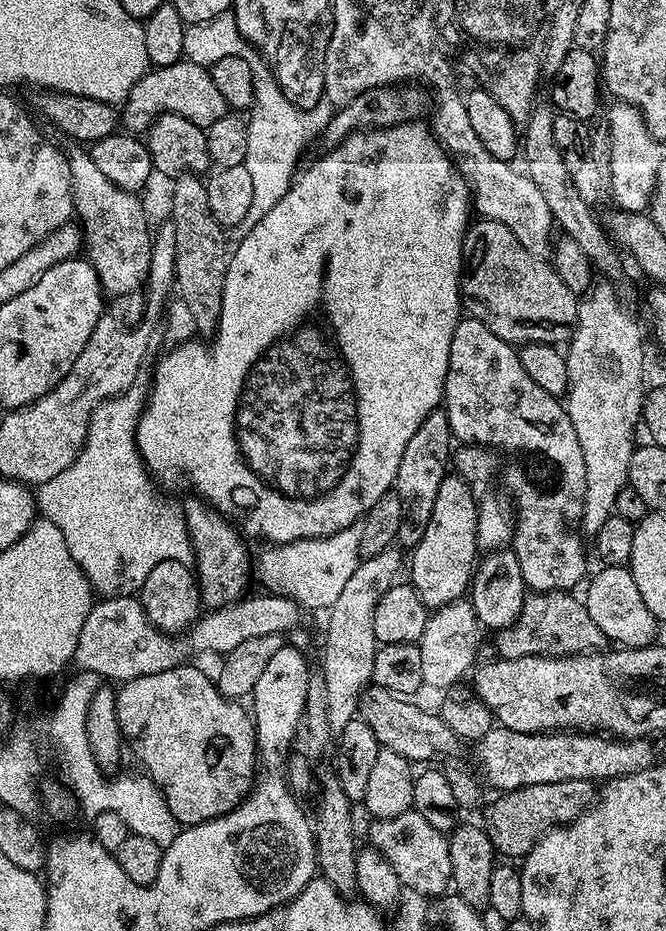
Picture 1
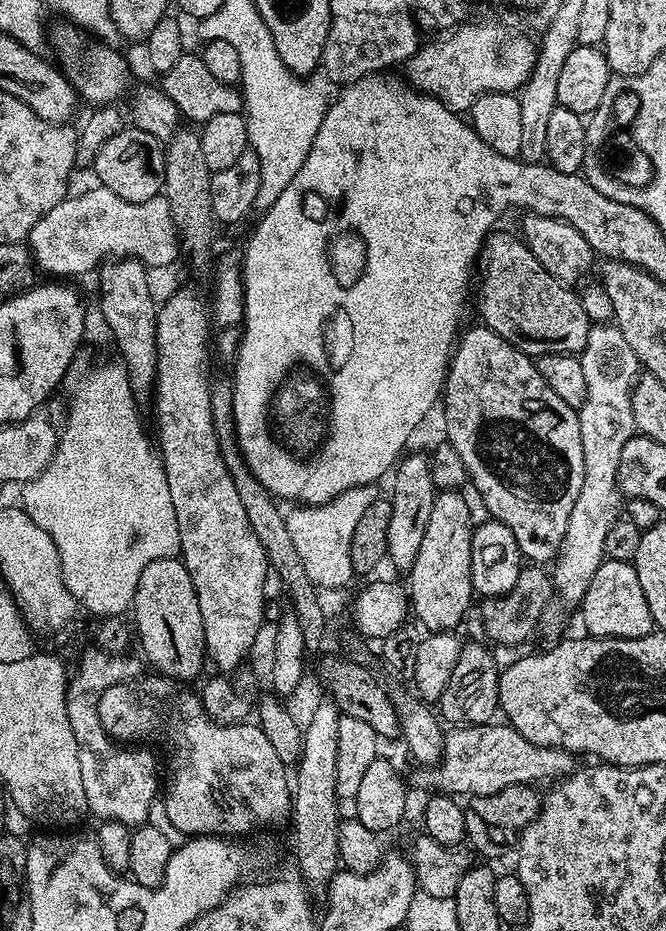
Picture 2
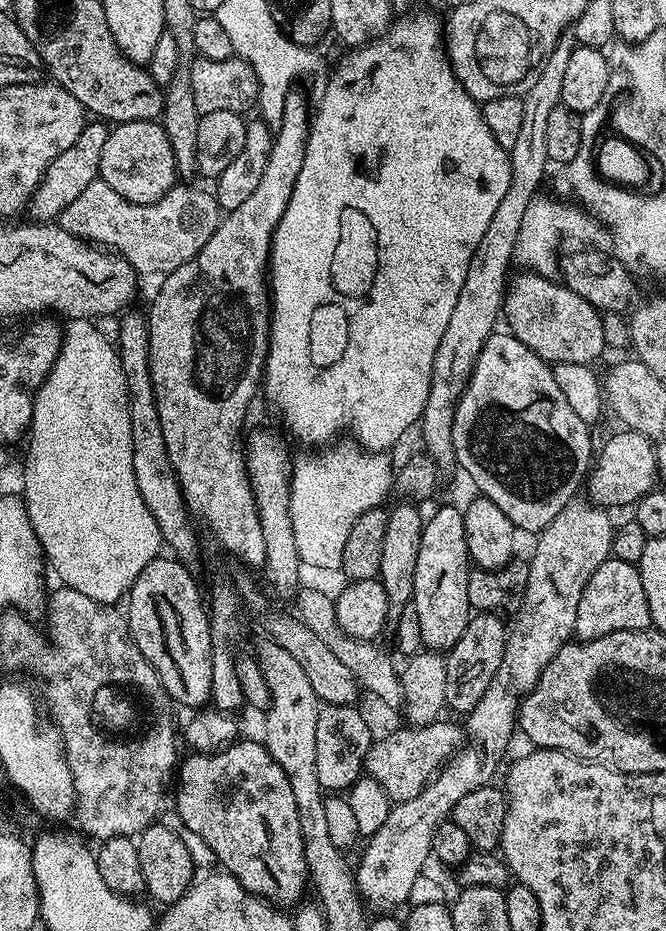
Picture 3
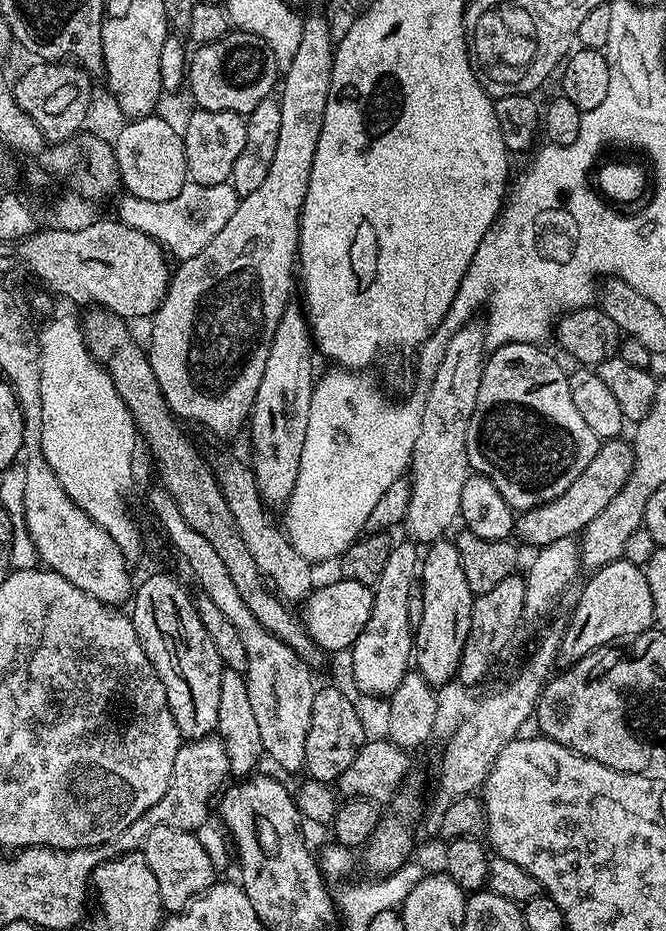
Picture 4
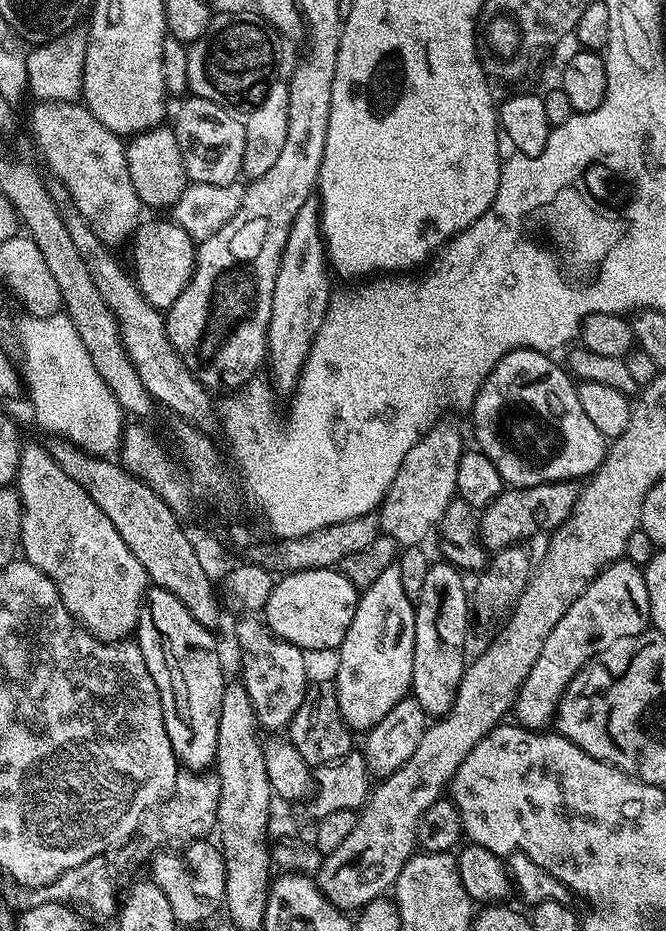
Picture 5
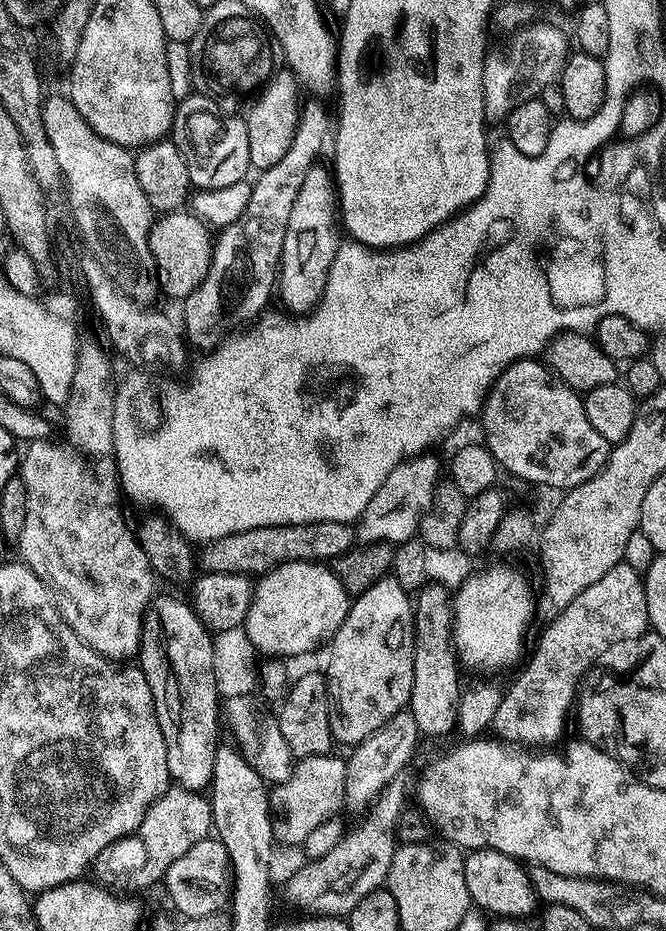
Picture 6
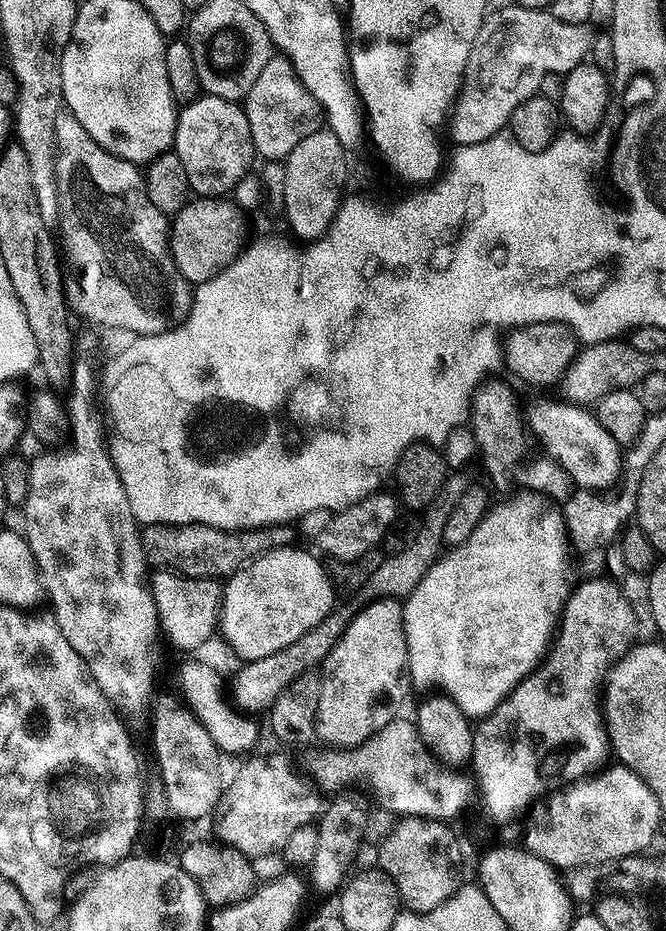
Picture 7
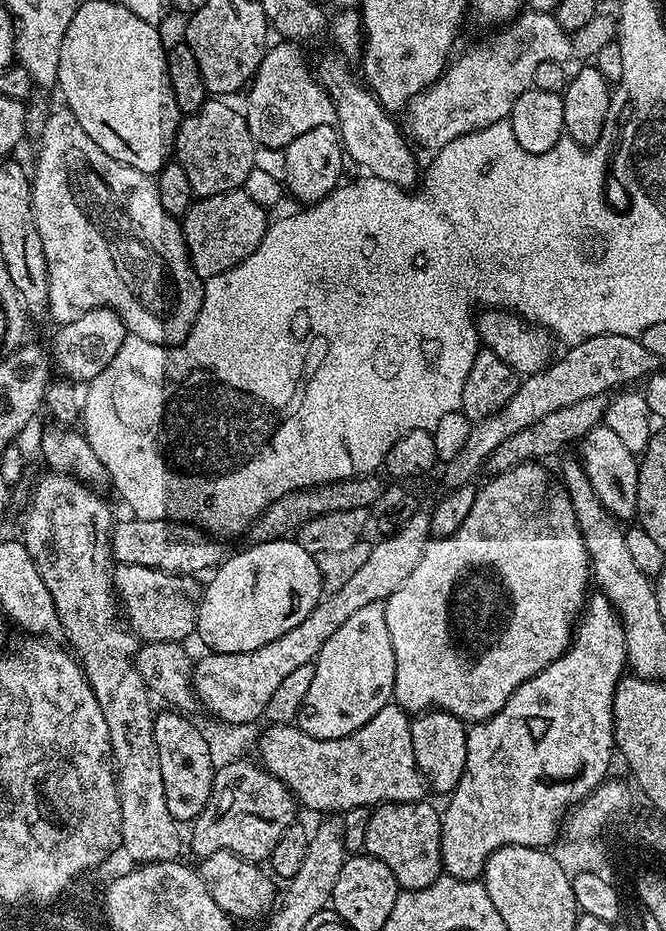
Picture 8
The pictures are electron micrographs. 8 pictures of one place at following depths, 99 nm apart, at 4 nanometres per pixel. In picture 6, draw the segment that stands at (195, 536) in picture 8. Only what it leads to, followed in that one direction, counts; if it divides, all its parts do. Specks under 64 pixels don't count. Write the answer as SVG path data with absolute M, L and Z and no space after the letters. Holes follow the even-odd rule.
M318 522L317 524L283 524L262 526L254 530L242 530L226 538L205 543L202 554L203 571L263 574L269 568L289 564L295 560L331 562L348 551L354 544L354 528L351 523Z

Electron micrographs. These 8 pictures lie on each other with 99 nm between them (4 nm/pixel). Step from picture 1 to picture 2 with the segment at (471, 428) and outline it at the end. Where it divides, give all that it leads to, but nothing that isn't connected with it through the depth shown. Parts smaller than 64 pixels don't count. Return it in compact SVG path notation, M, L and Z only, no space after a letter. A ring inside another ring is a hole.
M477 326L468 333L461 335L454 346L452 359L448 366L448 375L444 382L442 393L442 408L444 404L444 428L448 431L447 443L458 450L458 458L462 458L462 466L466 466L471 487L476 487L480 500L484 503L487 515L493 520L510 526L510 534L514 534L514 542L518 542L521 557L536 566L548 566L556 559L562 546L562 538L566 538L566 522L570 522L570 510L574 510L574 502L578 499L578 490L582 490L582 430L580 429L580 414L577 409L566 406L550 386L546 386L546 378L538 374L536 361L522 350L515 348L506 338L494 334L494 330Z

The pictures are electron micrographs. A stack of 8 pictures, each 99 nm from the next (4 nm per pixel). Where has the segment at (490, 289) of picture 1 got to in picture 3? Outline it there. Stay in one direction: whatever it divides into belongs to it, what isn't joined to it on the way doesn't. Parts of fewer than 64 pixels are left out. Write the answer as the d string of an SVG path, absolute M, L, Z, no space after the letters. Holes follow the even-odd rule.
M527 270L519 274L511 277L504 293L502 316L505 321L508 319L507 331L551 365L562 362L595 365L596 359L606 352L600 309L555 279Z

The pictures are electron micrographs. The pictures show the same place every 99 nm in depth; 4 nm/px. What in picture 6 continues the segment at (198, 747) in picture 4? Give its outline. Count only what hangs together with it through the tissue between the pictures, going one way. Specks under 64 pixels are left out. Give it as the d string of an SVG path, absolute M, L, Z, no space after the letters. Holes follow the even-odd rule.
M169 787L149 806L134 833L106 846L101 856L110 856L110 886L120 889L124 882L128 884L130 878L130 884L136 884L136 880L140 880L140 890L149 889L167 875L170 866L186 854L191 846L207 839L214 826L212 805L207 797L202 797L201 793L191 792L186 788Z

